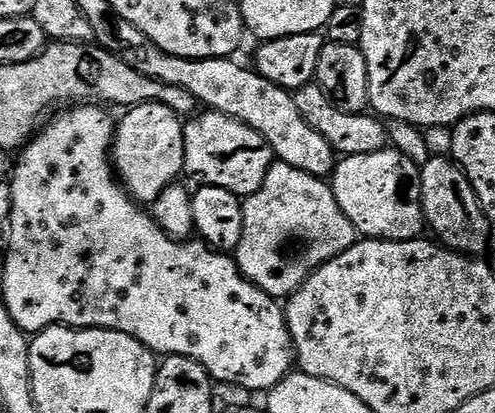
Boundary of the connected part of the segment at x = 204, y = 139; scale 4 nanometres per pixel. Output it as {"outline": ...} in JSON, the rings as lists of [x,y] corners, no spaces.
{"outline":[[[201,111],[198,117],[184,122],[185,127],[185,168],[186,174],[198,177],[198,182],[215,187],[223,187],[223,191],[231,191],[239,198],[247,198],[259,187],[263,187],[263,179],[267,179],[267,171],[274,163],[273,148],[251,127],[239,123],[233,117],[212,111]]]}

